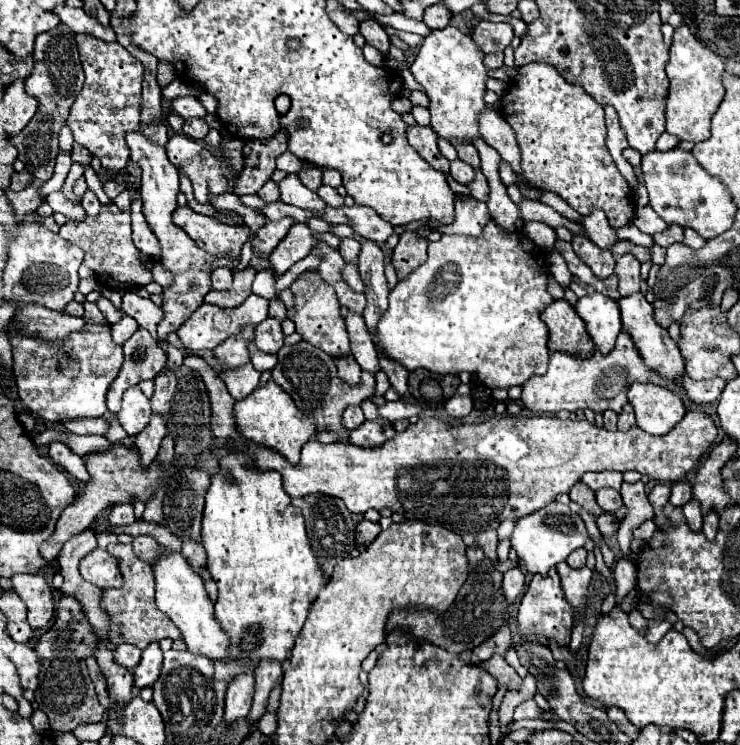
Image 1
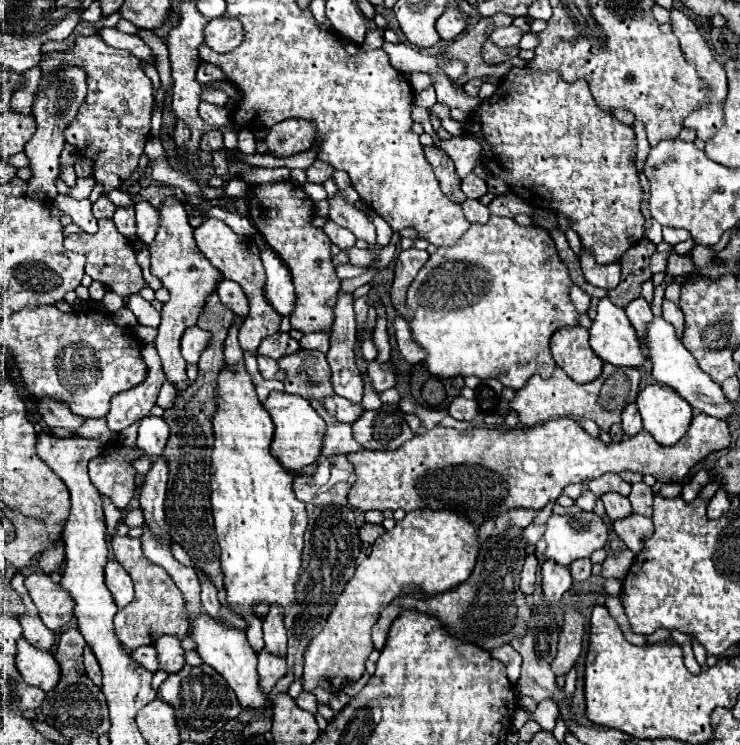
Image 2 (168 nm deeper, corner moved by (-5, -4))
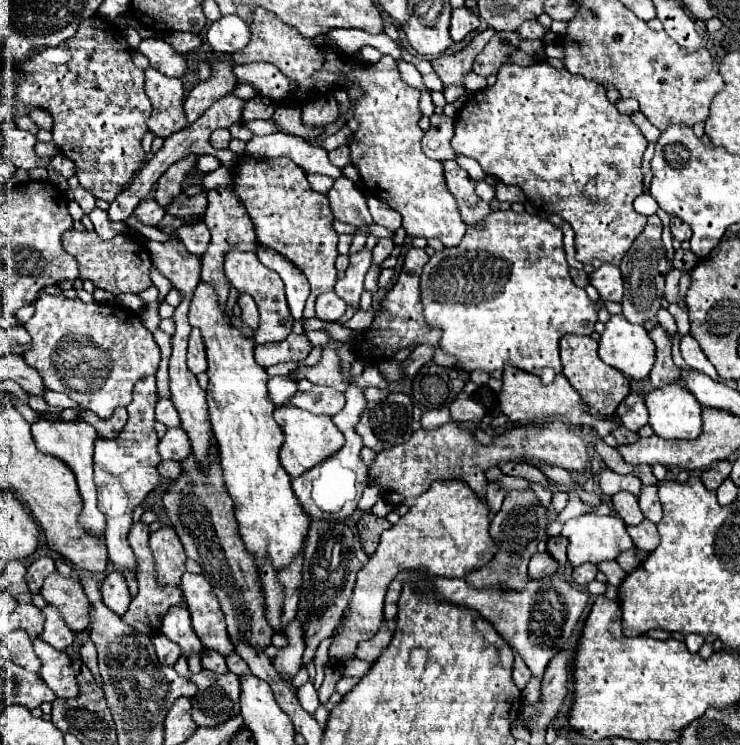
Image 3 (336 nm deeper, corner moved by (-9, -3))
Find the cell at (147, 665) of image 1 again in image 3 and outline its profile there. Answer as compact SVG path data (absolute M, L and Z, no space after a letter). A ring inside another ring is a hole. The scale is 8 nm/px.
M185 599L165 613L161 633L167 639L171 639L173 643L177 643L185 655L189 655L193 651L203 651L203 645L199 643L199 639L191 627L191 617L187 611Z

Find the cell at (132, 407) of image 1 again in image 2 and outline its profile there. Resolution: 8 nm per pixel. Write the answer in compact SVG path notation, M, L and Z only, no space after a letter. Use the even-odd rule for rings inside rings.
M145 416L139 420L139 436L137 448L141 448L147 456L163 454L167 442L167 424L159 416Z

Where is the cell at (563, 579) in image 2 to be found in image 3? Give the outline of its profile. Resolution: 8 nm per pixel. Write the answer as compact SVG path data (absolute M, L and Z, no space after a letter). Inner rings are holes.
M557 535L557 537L549 537L547 539L547 551L561 563L565 565L567 563L567 555L565 555L565 549L567 549L567 539L563 535Z

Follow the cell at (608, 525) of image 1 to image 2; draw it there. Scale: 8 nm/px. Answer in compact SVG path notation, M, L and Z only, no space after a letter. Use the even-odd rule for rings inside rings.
M631 514L623 520L615 520L613 532L625 542L625 546L633 554L639 554L641 548L643 548L643 540L647 540L653 534L653 522L647 516Z

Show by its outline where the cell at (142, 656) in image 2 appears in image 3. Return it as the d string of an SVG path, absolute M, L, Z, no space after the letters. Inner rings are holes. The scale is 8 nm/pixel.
M153 635L151 637L151 641L153 641L153 645L155 645L155 651L157 651L157 657L159 657L159 661L161 663L167 663L167 665L175 665L177 663L177 659L181 657L181 649L179 649L179 645L175 645L175 643L171 643L165 635Z

